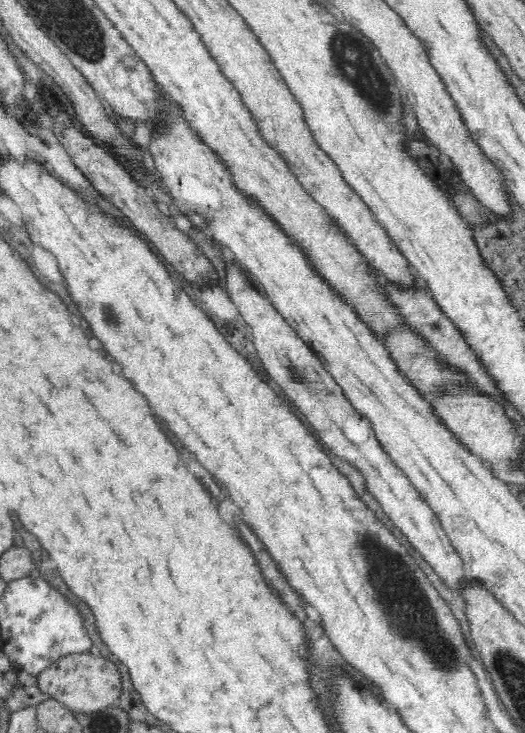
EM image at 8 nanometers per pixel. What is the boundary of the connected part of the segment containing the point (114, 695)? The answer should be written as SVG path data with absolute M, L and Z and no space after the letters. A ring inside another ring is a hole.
M86 653L63 656L37 677L37 687L73 712L91 713L117 705L120 696L120 672L110 660Z

